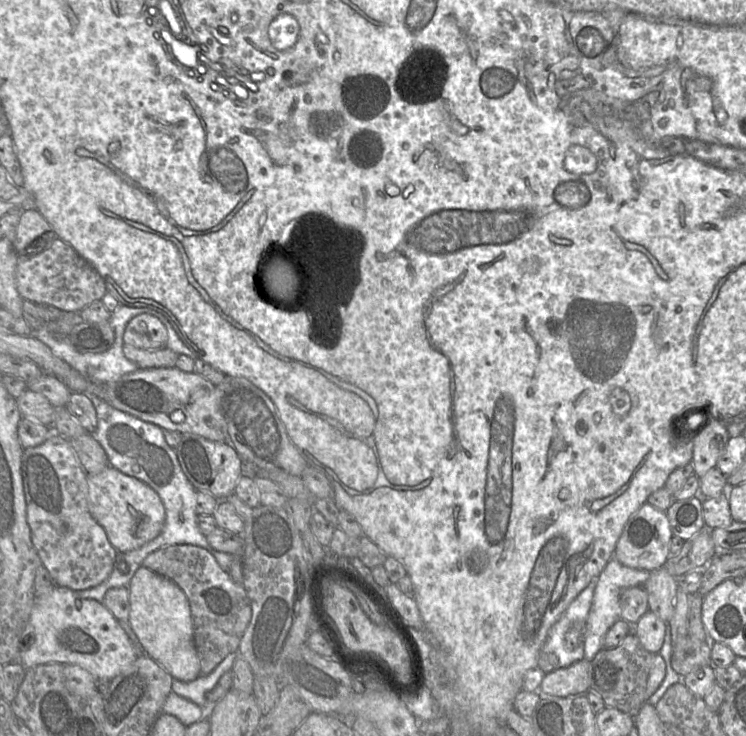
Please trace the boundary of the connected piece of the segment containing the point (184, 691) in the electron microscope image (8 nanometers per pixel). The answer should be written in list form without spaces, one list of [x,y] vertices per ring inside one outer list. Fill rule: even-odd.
[[[238,650],[229,653],[210,674],[200,675],[193,681],[183,682],[173,679],[172,692],[203,707],[207,703],[206,694],[214,688],[225,672],[231,670],[238,655],[240,655]]]

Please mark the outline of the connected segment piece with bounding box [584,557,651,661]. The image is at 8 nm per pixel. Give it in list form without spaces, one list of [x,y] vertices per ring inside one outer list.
[[[612,557],[599,577],[596,579],[592,605],[589,610],[584,633],[584,658],[592,661],[595,655],[603,648],[604,638],[611,626],[621,619],[619,596],[623,589],[643,586],[650,576],[651,571],[634,569],[622,565],[615,557]]]

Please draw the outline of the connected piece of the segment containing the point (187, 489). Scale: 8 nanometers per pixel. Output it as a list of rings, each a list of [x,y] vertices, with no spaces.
[[[95,393],[90,395],[97,414],[97,428],[91,434],[106,452],[111,467],[120,472],[137,478],[160,496],[165,508],[165,522],[161,532],[141,547],[127,552],[119,552],[118,563],[115,563],[111,574],[100,584],[82,590],[76,590],[83,598],[103,601],[106,591],[113,587],[128,587],[135,571],[142,566],[143,560],[150,553],[177,544],[191,544],[202,547],[210,552],[220,567],[228,573],[233,560],[232,554],[213,549],[200,531],[197,523],[196,500],[197,490],[183,472],[176,451],[170,447],[164,437],[164,430],[152,423],[140,420],[122,412]]]

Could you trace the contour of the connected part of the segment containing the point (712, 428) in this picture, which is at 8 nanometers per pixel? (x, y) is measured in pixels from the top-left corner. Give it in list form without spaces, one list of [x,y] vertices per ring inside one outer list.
[[[707,419],[705,424],[692,433],[691,463],[697,477],[704,476],[710,469],[716,467],[730,438],[726,426],[718,420]]]

